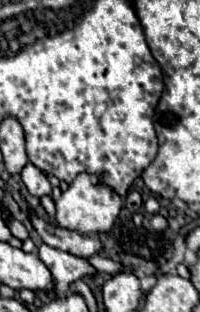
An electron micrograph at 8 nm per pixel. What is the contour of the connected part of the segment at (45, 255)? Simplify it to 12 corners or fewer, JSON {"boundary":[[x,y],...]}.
{"boundary":[[41,244],[37,254],[51,270],[53,294],[97,272],[85,258]]}

